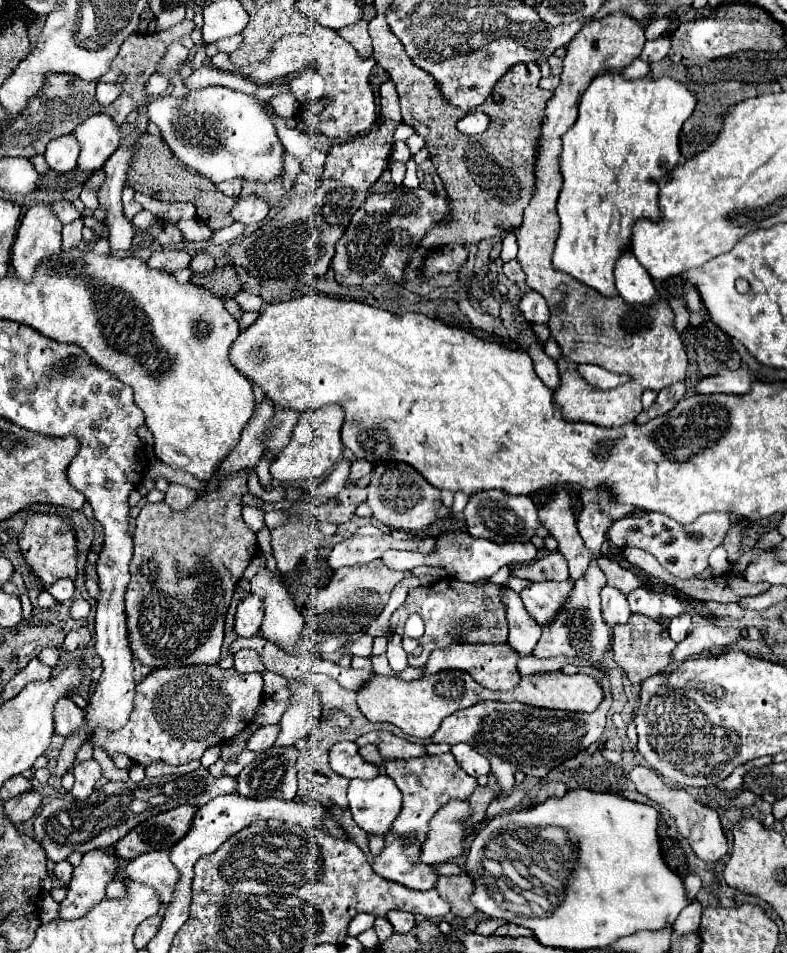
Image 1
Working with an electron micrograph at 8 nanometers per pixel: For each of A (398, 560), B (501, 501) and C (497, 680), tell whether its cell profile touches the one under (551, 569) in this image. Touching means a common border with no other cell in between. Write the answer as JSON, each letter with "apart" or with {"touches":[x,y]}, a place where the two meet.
{"A":{"touches":[527,563]},"B":"apart","C":"apart"}

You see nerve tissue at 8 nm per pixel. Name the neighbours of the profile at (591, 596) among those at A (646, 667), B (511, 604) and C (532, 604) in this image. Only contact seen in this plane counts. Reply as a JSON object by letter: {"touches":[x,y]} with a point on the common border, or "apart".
{"A":{"touches":[610,640]},"B":{"touches":[537,641]},"C":{"touches":[561,609]}}

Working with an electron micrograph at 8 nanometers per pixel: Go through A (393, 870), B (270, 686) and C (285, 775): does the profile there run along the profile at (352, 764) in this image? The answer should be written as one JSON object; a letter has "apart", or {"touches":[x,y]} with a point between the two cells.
{"A":{"touches":[365,760]},"B":"apart","C":"apart"}

